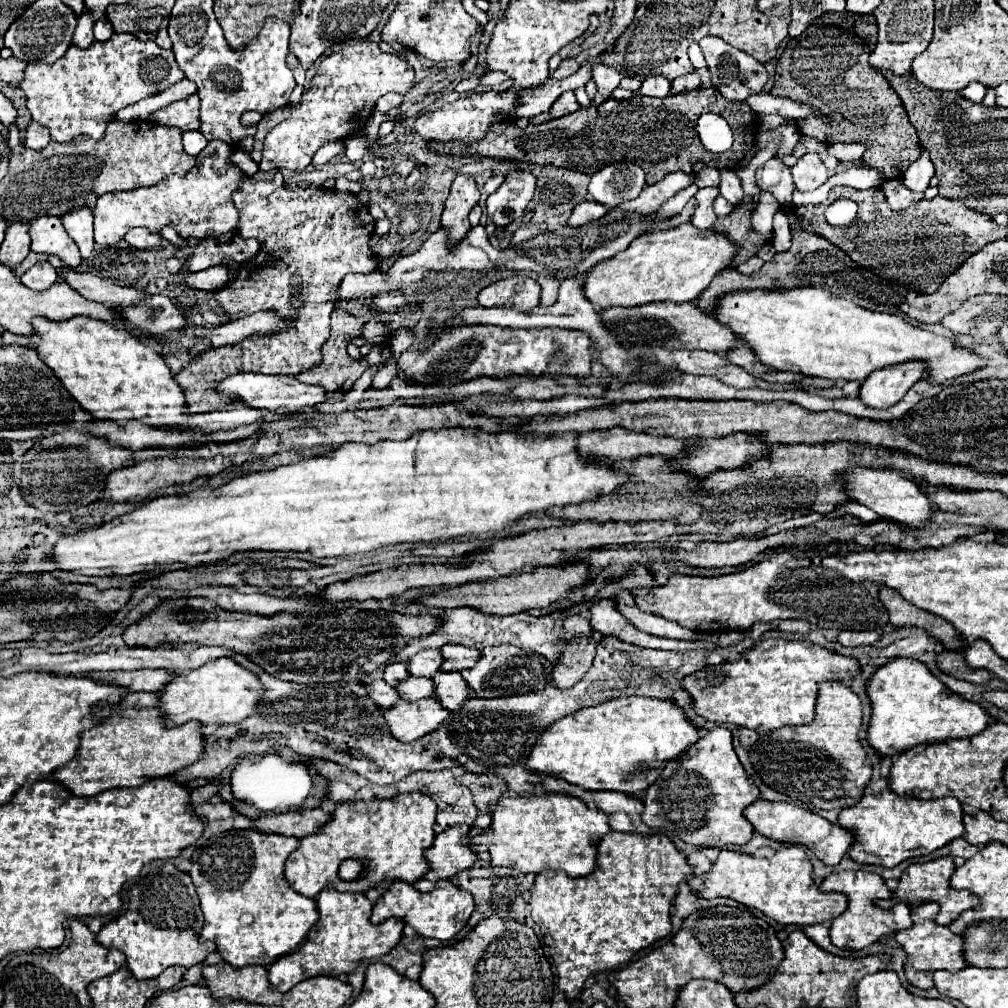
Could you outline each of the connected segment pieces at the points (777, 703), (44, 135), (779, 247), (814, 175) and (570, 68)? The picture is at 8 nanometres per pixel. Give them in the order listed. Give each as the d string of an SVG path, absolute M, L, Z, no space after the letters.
M763 640L757 642L755 648L747 650L743 658L733 660L733 662L723 662L719 666L705 666L701 672L689 674L683 680L683 688L691 694L695 712L711 722L717 724L737 724L751 728L755 732L769 732L777 730L781 726L799 726L799 724L809 724L815 716L815 702L817 702L817 692L819 684L827 680L841 680L849 682L859 674L861 664L857 658L837 654L833 650L827 650L819 644L813 644L809 640Z
M31 122L25 130L25 146L33 148L33 150L41 150L47 144L49 144L49 130L45 126Z
M783 208L777 210L773 216L773 246L777 252L789 250L789 246L791 246L789 220L787 220L787 214L783 212Z
M805 154L803 158L799 158L797 164L791 168L791 174L793 174L795 188L801 192L815 190L829 178L827 168L817 154Z
M565 58L561 64L559 64L559 68L551 74L555 80L563 80L565 76L571 76L571 74L575 74L579 70L579 62L577 62L577 58Z

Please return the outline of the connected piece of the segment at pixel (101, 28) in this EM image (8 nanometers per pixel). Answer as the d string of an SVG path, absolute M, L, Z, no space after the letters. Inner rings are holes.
M105 18L97 20L93 30L95 30L95 40L107 40L107 38L111 38L111 34L113 34L113 26L111 26Z

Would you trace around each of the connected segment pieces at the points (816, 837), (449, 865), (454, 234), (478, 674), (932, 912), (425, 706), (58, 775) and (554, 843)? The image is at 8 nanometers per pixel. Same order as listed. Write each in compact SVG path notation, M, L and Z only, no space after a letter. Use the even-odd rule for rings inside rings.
M757 800L749 808L745 808L745 818L753 824L753 828L777 842L791 842L809 848L821 862L827 866L835 866L841 862L841 858L847 854L849 844L853 844L853 836L845 832L839 824L831 824L819 814L813 814L811 810L803 810L795 804L789 802L767 802L767 800Z
M453 826L435 834L433 846L425 852L431 870L415 884L421 892L431 892L439 880L449 880L457 872L471 868L477 860L477 854L463 842L467 826Z
M469 174L455 176L449 198L445 200L445 208L441 214L441 228L447 230L451 246L459 244L461 238L467 236L467 232L471 230L467 214L477 202L479 202L479 190L475 178Z
M513 644L489 646L483 650L481 660L471 668L461 672L465 682L479 698L497 698L497 696L519 696L525 692L539 692L551 684L553 664L535 652L517 648Z
M935 902L921 904L913 908L913 926L907 930L901 930L895 934L895 940L903 946L907 952L907 964L905 964L905 976L909 984L929 990L933 988L933 972L935 970L949 970L949 972L959 972L967 966L965 960L965 950L963 950L963 938L953 934L947 926L941 926L935 922L935 916L939 912L939 906Z
M425 698L417 702L399 700L393 708L383 710L391 734L401 742L413 742L425 734L437 730L451 712L437 704L437 698Z
M119 708L119 712L111 714L103 724L87 730L81 736L81 746L77 756L65 766L53 772L53 780L67 786L77 796L95 796L99 792L111 788L133 788L147 782L147 778L163 778L173 776L181 768L195 764L201 754L205 754L205 736L201 734L201 722L191 720L181 726L165 726L165 714L159 708Z
M501 796L493 810L493 822L489 830L473 836L469 844L485 844L491 854L491 866L507 866L525 874L539 874L547 868L559 868L571 878L579 878L593 872L597 862L597 842L601 842L609 830L609 814L601 810L589 810L579 798L573 796Z

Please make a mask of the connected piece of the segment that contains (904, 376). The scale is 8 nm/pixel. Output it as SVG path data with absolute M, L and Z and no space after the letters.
M919 362L877 370L873 372L873 376L867 376L863 380L859 398L865 406L889 408L897 404L905 396L905 392L917 380L923 378L923 374L925 374L925 364Z

